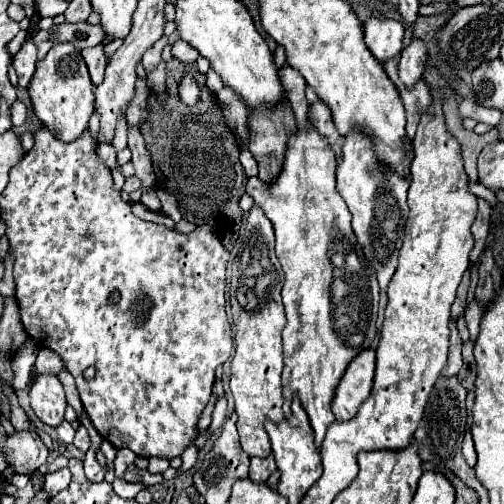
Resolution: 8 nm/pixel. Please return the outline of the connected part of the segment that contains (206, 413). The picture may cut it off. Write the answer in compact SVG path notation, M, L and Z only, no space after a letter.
M212 395L210 401L208 401L208 405L206 405L206 409L202 411L202 415L200 415L200 423L198 423L198 431L200 431L200 433L202 433L204 429L208 429L208 425L212 423L212 411L214 411L216 401L218 401L218 397Z

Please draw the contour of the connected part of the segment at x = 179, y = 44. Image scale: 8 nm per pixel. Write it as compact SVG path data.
M178 39L178 41L172 45L172 55L174 55L176 59L180 59L182 63L194 63L194 61L200 57L200 53L198 53L192 45L188 45L186 41L182 41L182 39Z

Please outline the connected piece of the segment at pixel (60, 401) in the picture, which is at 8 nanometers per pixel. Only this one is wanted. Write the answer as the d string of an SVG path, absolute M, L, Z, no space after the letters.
M38 375L30 387L30 407L34 415L48 427L58 427L64 421L66 395L58 375Z

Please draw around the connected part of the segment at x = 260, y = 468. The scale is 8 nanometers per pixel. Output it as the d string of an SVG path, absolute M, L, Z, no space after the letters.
M272 453L266 459L252 459L250 461L250 479L256 483L266 483L270 473L276 469Z

